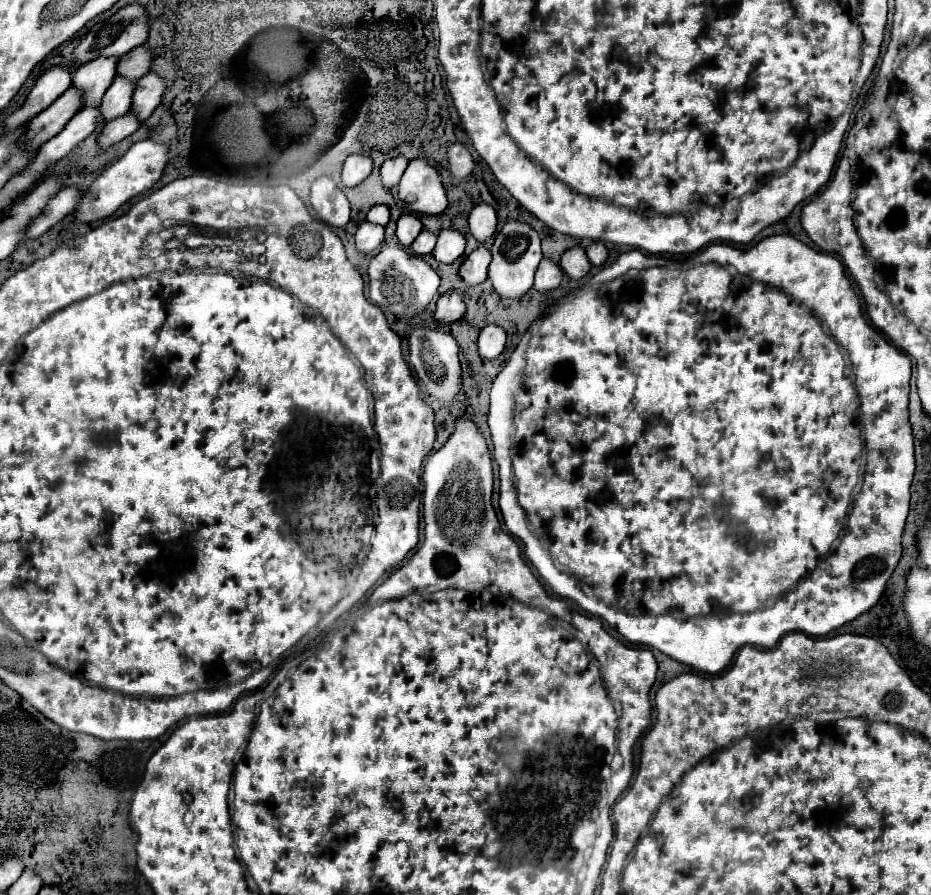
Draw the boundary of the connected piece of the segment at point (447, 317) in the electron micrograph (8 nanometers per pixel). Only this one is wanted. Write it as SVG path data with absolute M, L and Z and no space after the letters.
M449 290L445 294L441 294L441 298L437 300L437 310L435 310L435 320L441 324L449 324L459 320L465 314L465 300L463 300L463 292L459 290Z

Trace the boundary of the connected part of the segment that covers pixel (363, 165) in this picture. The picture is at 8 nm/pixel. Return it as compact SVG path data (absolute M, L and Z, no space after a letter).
M351 154L347 156L343 164L343 184L345 186L357 186L361 184L373 170L373 160L363 154Z

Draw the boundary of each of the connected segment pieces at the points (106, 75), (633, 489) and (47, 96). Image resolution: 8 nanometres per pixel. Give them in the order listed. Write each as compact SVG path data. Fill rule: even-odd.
M99 56L89 64L83 64L73 74L73 84L79 84L85 94L85 104L91 100L101 100L111 80L117 74L117 56Z
M777 234L777 236L769 236L769 238L765 238L765 240L761 240L761 242L757 242L757 244L753 244L753 246L749 246L749 248L735 248L735 246L727 246L727 244L725 244L725 243L713 243L713 244L711 244L711 246L707 246L707 248L705 248L705 250L701 250L701 252L697 252L697 253L696 253L696 254L693 254L693 255L692 255L692 256L691 256L691 257L690 257L690 258L689 258L689 259L690 259L690 260L689 260L689 263L691 263L691 265L696 265L696 264L701 264L701 266L691 266L691 268L679 268L679 270L677 270L677 268L659 268L659 266L655 266L655 268L647 268L647 264L667 264L667 260L663 260L663 258L661 258L661 256L651 256L651 254L645 254L645 252L639 252L639 250L629 250L629 252L625 252L625 254L621 254L621 256L619 256L619 258L617 258L617 260L613 260L613 262L611 262L611 264L607 264L607 266L603 266L603 268L601 268L601 270L599 270L599 272L597 272L597 274L595 274L595 276L593 276L593 278L591 278L591 284L601 284L601 286L597 286L597 288L591 288L591 290L585 290L585 292L581 292L581 294L577 294L577 296L573 296L573 298L569 298L569 300L565 300L565 302L563 302L563 304L559 304L559 306L555 306L555 310L553 310L553 312L551 312L551 314L547 314L547 316L542 316L542 317L539 317L539 318L538 318L538 319L536 319L536 320L535 320L535 321L534 321L534 322L533 322L533 323L532 323L532 324L531 324L531 326L530 326L530 327L529 327L529 329L528 329L528 330L527 330L527 332L526 332L526 333L525 333L525 334L524 334L524 336L523 336L523 337L522 337L522 339L521 339L521 341L520 341L520 343L519 343L519 344L518 344L518 346L517 346L517 347L516 347L516 349L515 349L515 350L514 350L514 351L513 351L513 353L512 353L512 355L511 355L511 357L510 357L510 359L509 359L509 360L508 360L508 361L507 361L507 362L506 362L506 364L505 364L505 366L504 366L504 368L503 368L503 369L502 369L502 370L501 370L501 372L499 372L499 374L497 374L497 378L495 378L495 379L494 379L494 380L493 380L493 385L492 385L492 388L491 388L491 392L490 392L490 407L489 407L489 428L490 428L490 432L491 432L491 438L493 438L493 456L495 456L495 460L497 460L497 464L499 464L499 480L501 480L501 486L499 486L499 508L501 508L501 514L503 514L503 522L505 522L505 526L507 526L507 530L509 530L509 534L511 534L511 536L515 536L515 538L517 538L517 540L519 540L519 542L521 542L521 544L523 544L523 546L525 546L525 556L527 556L527 560L529 560L529 562L531 562L531 564L533 564L533 566L535 566L535 570L537 570L537 572L539 572L539 576L541 576L541 578L543 578L543 580L545 580L545 582L547 582L547 586L549 586L549 588L551 588L551 590L553 590L553 592L555 592L555 594L557 594L557 596L561 596L561 598L567 598L567 600L573 600L573 602L575 602L575 604L577 604L577 606L579 606L579 608L581 608L581 610L585 610L585 612L587 612L587 614L591 614L591 616L597 616L597 618L603 618L603 620L605 620L605 622L607 622L607 624L609 624L609 626L611 626L611 628L615 628L615 630L618 630L618 632L619 632L619 634L621 634L621 636L623 636L623 638L625 638L625 640L627 640L627 642L631 642L631 644L643 644L643 646L651 646L651 648L657 648L657 650L661 650L661 652L663 652L663 654L667 654L667 656L671 656L671 658L673 658L673 660L677 660L677 662L681 662L681 664L687 664L687 666L691 666L691 668L695 668L695 670L699 670L699 672L707 672L707 674L717 674L717 672L721 672L721 670L723 670L723 668L725 668L725 666L727 666L727 664L729 664L729 662L731 662L731 658L733 658L733 660L735 660L735 656L737 656L737 650L739 650L739 648L743 648L743 647L741 647L741 646L757 646L757 648L761 648L761 650L771 650L771 648L777 648L777 646L779 646L779 644L781 644L781 636L787 636L787 634L791 634L791 632L803 632L803 634L807 634L807 636L809 636L809 638L827 638L827 637L824 637L824 636L827 636L827 634L829 634L829 632L833 632L833 630L837 630L837 628L841 628L841 626L843 626L843 624L847 624L847 622L851 622L851 620L855 620L855 618L857 618L857 616L861 616L861 614L863 614L863 612L867 612L867 610L871 610L871 608L873 608L873 606L875 606L875 604L877 604L877 602L879 602L879 598L881 598L881 596L883 596L883 592L885 592L885 584L887 584L887 580L889 580L889 578L891 578L891 574L893 574L893 570L895 570L895 566L897 566L897 562L899 562L899 558L901 558L901 536L903 536L903 526L905 526L905 520L907 520L907 514L909 514L909 486L911 486L911 480L913 480L913 472L915 472L915 458L913 458L913 432L911 432L911 422L909 422L909 410L907 410L907 406L909 406L909 380L911 380L911 360L909 360L909 356L907 356L907 354L905 354L905 352L899 352L899 350L897 350L897 348L895 348L895 346L893 346L893 344L891 344L891 342L889 342L889 340L887 340L887 338L885 338L885 336L883 336L883 334L881 334L881 332L879 332L879 330L875 330L875 328L873 328L873 326L869 326L869 324L867 324L867 322L865 322L865 318L863 318L863 314L861 314L861 304L859 304L859 298L857 298L857 294L855 294L855 290L853 290L853 284L851 284L851 280L849 280L849 278L847 278L847 274L845 274L845 266L843 266L843 264L841 264L841 260L839 260L839 258L835 258L835 256L831 256L831 254L825 254L825 252L817 252L817 250L813 250L813 248L809 248L809 246L805 246L805 244L803 244L803 242L799 242L799 240L797 240L797 238L793 238L793 236L789 236L789 234ZM719 264L731 264L731 266L735 266L735 270L737 270L737 272L739 272L739 274L743 274L743 275L747 275L747 276L750 276L750 277L751 277L751 278L745 278L745 276L735 276L735 274L731 274L731 272L729 272L729 270L727 270L727 268L723 268L723 266L719 266ZM861 438L862 438L862 440L863 440L863 445L864 445L864 452L865 452L865 454L867 454L867 470L865 470L865 480L863 480L863 486L861 486L861 490L859 490L859 492L858 492L858 494L857 494L857 495L856 495L856 496L855 496L855 497L854 497L854 499L853 499L853 501L852 501L852 503L851 503L851 492L853 492L853 488L855 488L855 486L857 486L857 472L859 472L859 458L861 458ZM515 444L519 444L519 446L521 446L521 448L519 448L519 452L517 452L517 454L513 454L513 448L515 448ZM665 456L673 456L673 460L675 460L675 464L677 464L677 466L675 466L675 468L673 468L673 466L667 466L667 464L665 464L665 462L663 462L663 460L665 460ZM847 514L848 514L848 528L846 528L846 530L845 530L845 532L844 532L844 536L843 536L843 538L841 538L841 544L839 544L839 546L837 546L837 548L835 548L835 552L831 552L831 546L833 546L833 542L835 542L835 540L837 540L837 536L839 536L839 532L841 532L841 530L843 530L843 526L845 526L845 520L847 520L847 518L845 518L845 516L847 516ZM527 518L529 518L529 522L531 522L531 524L533 524L533 528L535 528L535 532L541 532L541 534L547 534L547 538L549 538L549 548L547 548L547 550L549 550L549 552L551 552L551 556L553 556L553 558L555 558L555 560L557 560L557 562L559 562L559 564L561 564L561 566L563 566L563 570L565 570L565 572L567 572L567 574L565 574L565 572L561 572L561 570L559 570L559 568L555 568L555 564L553 564L553 560L551 560L551 556L549 556L549 554L547 554L547 552L545 552L545 550L543 550L543 548L541 548L541 542L539 542L539 540L537 540L537 536L535 536L535 534L533 534L533 532L531 532L531 528L529 528L529 524L527 524Z
M55 66L49 68L33 86L33 90L27 96L27 102L21 106L21 110L13 112L5 122L5 132L11 132L19 120L27 120L27 116L37 116L47 108L47 104L53 104L65 90L71 86L71 72L67 66Z

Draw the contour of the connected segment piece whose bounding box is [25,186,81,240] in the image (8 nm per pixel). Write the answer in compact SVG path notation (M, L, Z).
M69 186L69 188L63 188L45 208L45 212L41 212L33 222L31 226L27 228L27 238L37 238L41 236L43 232L47 232L51 226L55 226L57 222L61 222L67 214L71 214L77 206L81 198L81 190L77 186Z

